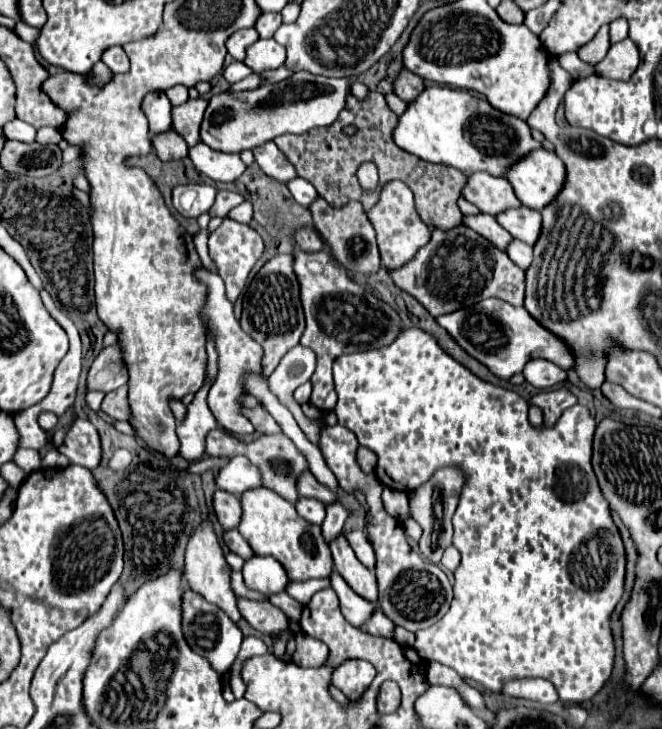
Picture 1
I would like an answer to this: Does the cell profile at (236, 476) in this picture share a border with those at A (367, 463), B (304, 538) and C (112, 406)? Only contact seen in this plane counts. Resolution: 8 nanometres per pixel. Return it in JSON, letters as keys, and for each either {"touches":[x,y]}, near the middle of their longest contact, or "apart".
{"A":"apart","B":{"touches":[251,490]},"C":"apart"}

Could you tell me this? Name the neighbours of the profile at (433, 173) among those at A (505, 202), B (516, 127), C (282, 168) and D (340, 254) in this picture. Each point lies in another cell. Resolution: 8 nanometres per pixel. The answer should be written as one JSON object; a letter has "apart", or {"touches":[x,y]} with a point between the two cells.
{"A":{"touches":[465,186]},"B":{"touches":[419,156]},"C":{"touches":[286,157]},"D":{"touches":[334,206]}}

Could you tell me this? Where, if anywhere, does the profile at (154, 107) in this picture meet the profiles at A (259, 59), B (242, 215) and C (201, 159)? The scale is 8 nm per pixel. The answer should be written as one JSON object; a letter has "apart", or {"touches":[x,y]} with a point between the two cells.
{"A":"apart","B":"apart","C":"apart"}

